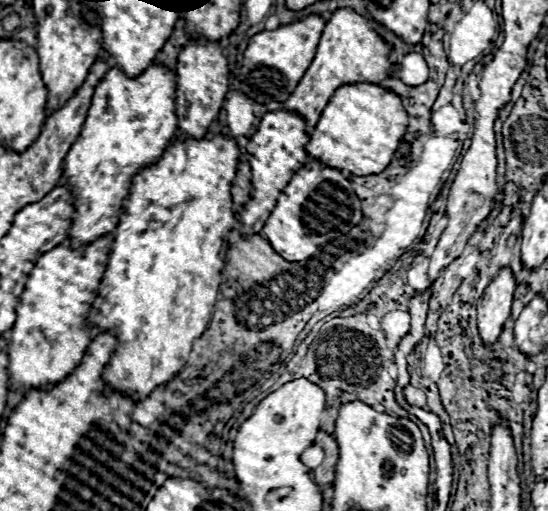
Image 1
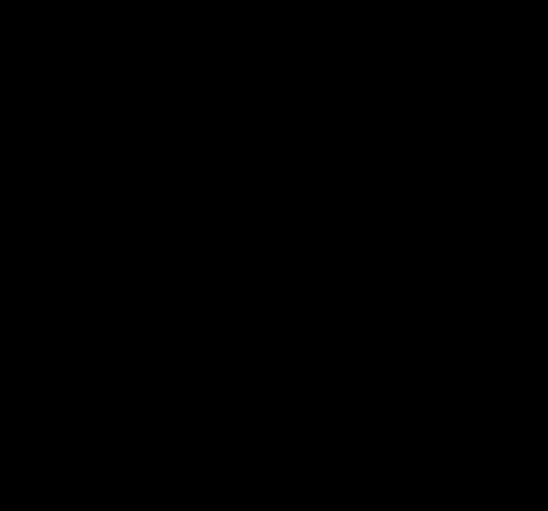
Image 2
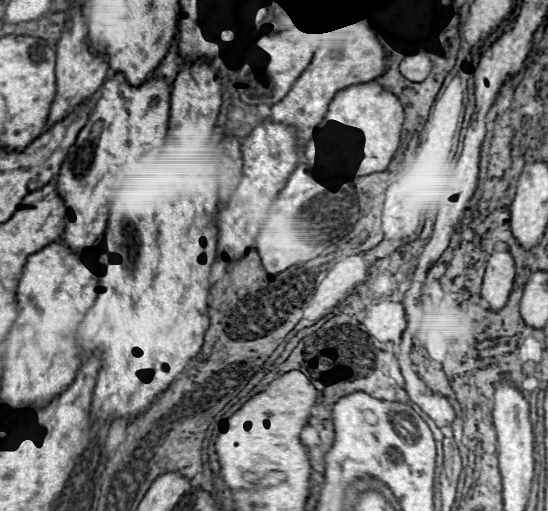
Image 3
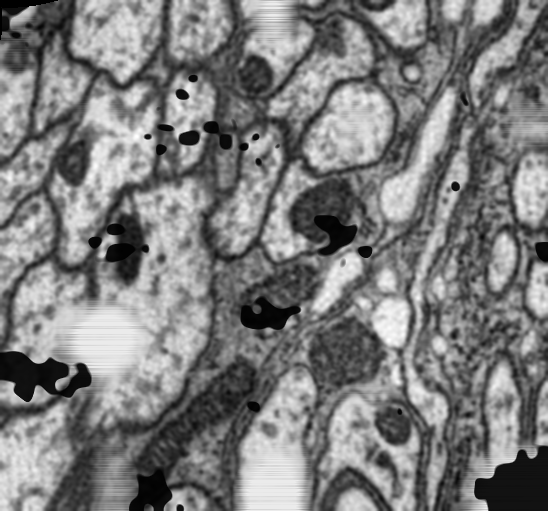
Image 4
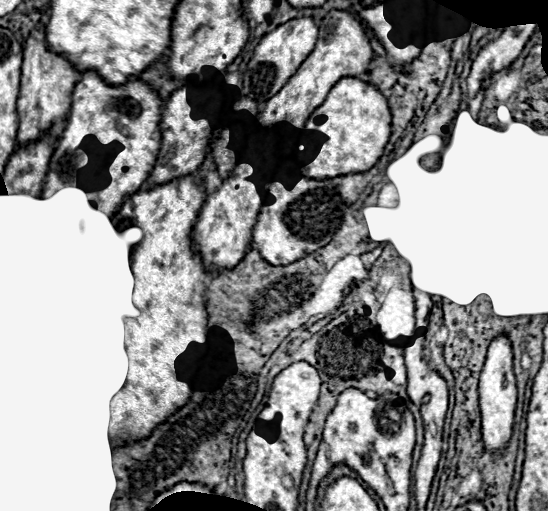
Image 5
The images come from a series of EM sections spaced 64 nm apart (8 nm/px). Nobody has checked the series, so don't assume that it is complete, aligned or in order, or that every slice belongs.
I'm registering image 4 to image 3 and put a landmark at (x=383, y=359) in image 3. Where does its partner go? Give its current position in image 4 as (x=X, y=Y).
(x=385, y=363)

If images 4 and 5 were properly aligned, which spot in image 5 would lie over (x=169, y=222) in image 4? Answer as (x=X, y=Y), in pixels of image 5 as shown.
(x=167, y=220)

